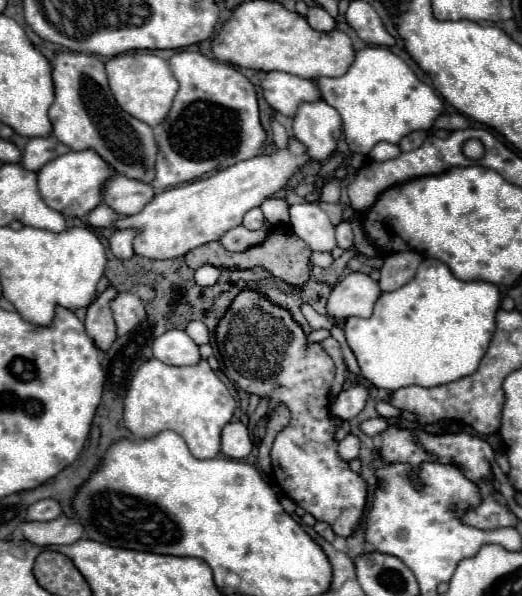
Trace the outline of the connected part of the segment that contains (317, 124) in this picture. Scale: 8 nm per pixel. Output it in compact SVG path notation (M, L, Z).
M303 102L293 118L295 138L301 140L313 160L323 160L333 154L339 134L341 116L327 102Z

